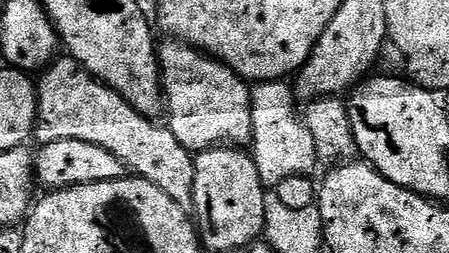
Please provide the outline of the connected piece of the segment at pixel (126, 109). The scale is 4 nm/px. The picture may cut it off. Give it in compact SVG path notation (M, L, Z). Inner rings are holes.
M70 56L57 57L39 78L35 83L37 114L34 138L37 143L82 140L98 144L106 148L106 152L114 152L114 156L118 156L135 177L162 188L162 192L166 192L166 196L179 206L191 207L196 163L189 150L178 144L167 125L141 116L126 104L126 100L122 100L122 96L118 96L118 92L85 72Z

